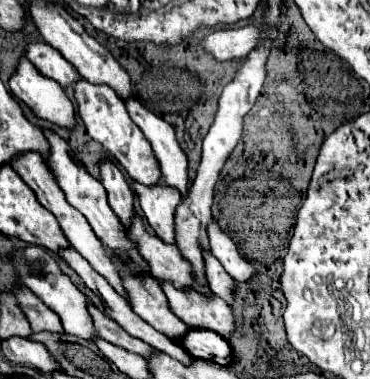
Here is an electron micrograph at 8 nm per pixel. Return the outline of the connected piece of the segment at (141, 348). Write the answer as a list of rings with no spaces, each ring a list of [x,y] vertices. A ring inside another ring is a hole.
[[[89,304],[89,312],[93,316],[93,322],[95,322],[95,328],[99,332],[99,338],[103,338],[103,340],[107,340],[107,342],[111,342],[115,346],[121,346],[121,348],[125,348],[129,352],[135,352],[135,354],[143,356],[145,360],[151,358],[151,354],[155,352],[151,346],[147,346],[145,342],[139,342],[137,338],[131,338],[115,320],[111,320],[107,314],[99,312],[91,304]]]

